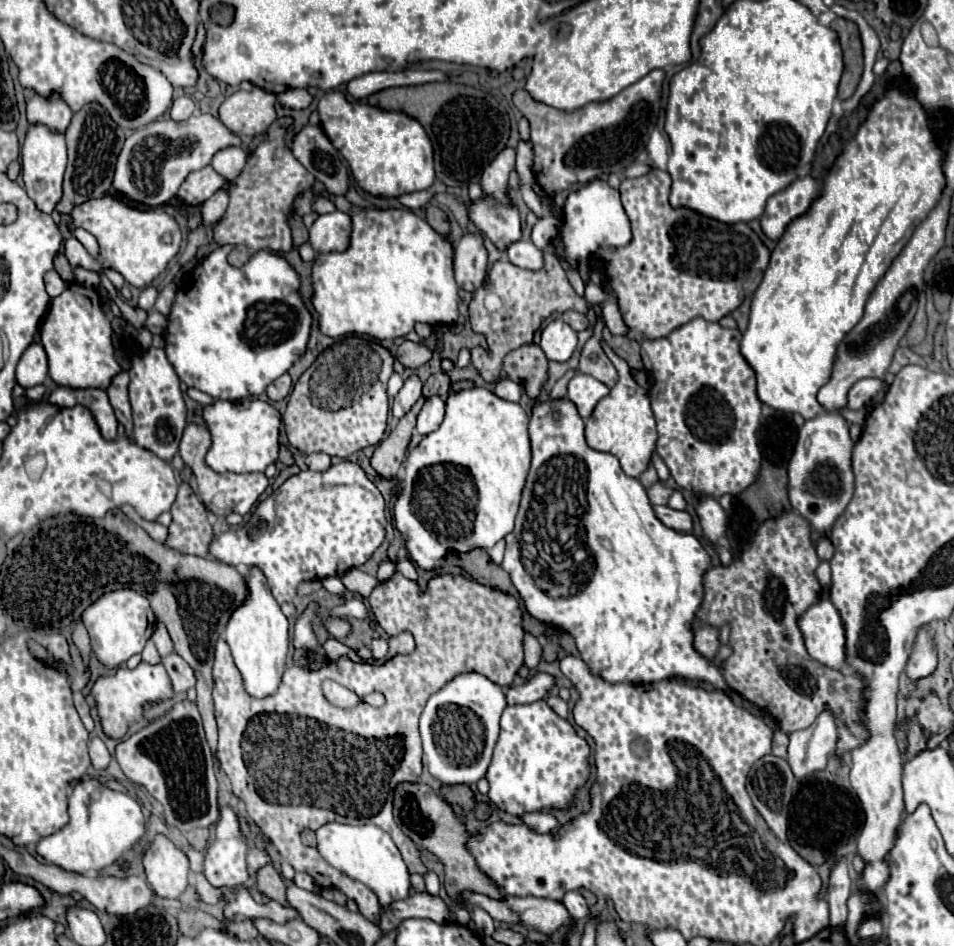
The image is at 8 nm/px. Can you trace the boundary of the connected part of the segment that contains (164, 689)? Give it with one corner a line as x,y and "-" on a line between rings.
142,662
138,668
130,670
126,666
116,668
114,674
106,676
106,678
98,678
92,686
92,696
96,698
98,704
98,714
102,718
102,726
104,732
112,738
122,738
128,730
128,726
136,720
142,718
142,706
144,702
156,702
156,700
166,700
172,698
172,684
170,678
164,670
162,664
158,666
150,666
146,662

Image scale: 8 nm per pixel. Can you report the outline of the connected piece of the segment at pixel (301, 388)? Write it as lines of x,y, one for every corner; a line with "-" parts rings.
376,344
376,350
382,354
382,372
378,376
378,382
358,402
354,402
350,408
330,412
330,410
324,410
320,406
314,406
310,400
310,390
308,390
308,380
314,372
314,366
308,368
300,376
300,380
294,384
294,390
288,398
288,408
284,412
284,428
286,428
290,444
296,450
300,450
304,454
324,452
328,456
338,456
338,458
346,460
350,454
364,450
366,446
374,446
382,440
384,430
386,430
386,416
388,416
386,382
388,382
390,374
394,372
394,368
392,368
394,356
384,346

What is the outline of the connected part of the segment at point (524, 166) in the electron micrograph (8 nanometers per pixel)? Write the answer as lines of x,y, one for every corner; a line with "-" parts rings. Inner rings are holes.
520,142
516,148
516,174
520,180
520,194
528,208
540,218
542,216
542,202
534,192
534,174
532,174
532,144

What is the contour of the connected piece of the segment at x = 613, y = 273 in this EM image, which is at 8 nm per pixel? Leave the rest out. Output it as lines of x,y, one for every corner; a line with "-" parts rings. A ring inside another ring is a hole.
656,168
646,176
624,180
620,184
622,204
626,208
626,214
630,216
634,238
626,248
616,248
614,252
598,252
598,256
590,258
592,266
604,270
608,278
606,290
618,296
622,318
630,328
628,338
634,338
638,342
644,338
668,336
670,332
688,324
696,316
702,316
708,322
718,322
722,316
738,308
742,300
758,288
764,270
768,268
770,262
770,250
760,242
760,238
754,234
754,230
748,224
744,222
722,224
718,220
710,220
686,208
672,210
668,204
670,186
672,186
670,174
-
714,232
730,232
730,234
724,236
728,240
720,240
720,234
-
738,236
744,242
738,242
736,240

